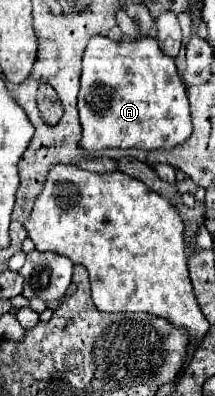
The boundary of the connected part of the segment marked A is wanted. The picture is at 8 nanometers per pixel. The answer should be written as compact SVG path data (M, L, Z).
M93 36L87 44L87 50L83 54L83 74L81 74L81 90L79 90L79 122L81 122L81 140L79 146L87 152L87 154L95 154L99 150L105 148L139 148L139 150L169 150L181 142L185 142L191 136L191 114L189 114L189 100L187 100L187 90L185 84L181 80L181 76L177 74L175 68L175 60L165 56L157 44L155 38L137 38L137 40L123 40L123 42L115 42L107 36Z

